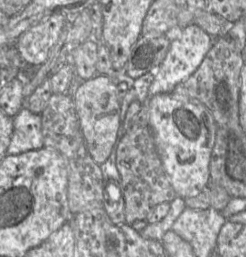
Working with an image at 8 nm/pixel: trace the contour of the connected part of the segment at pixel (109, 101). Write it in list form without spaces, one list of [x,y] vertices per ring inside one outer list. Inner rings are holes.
[[[96,73],[91,79],[79,84],[72,99],[87,151],[95,163],[101,165],[112,152],[119,128],[121,100],[116,81]]]

